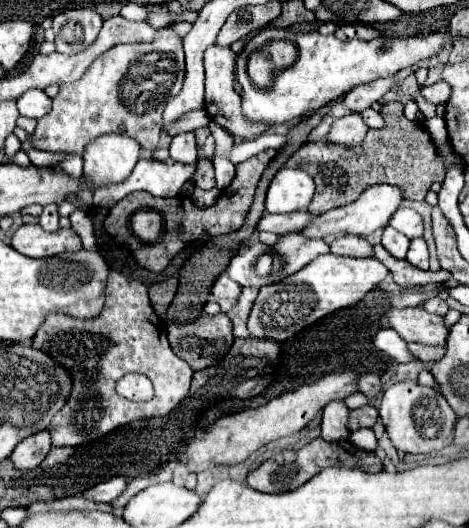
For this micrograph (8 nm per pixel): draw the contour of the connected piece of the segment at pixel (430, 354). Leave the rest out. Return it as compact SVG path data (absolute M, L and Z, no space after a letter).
M409 343L407 349L411 351L411 355L423 363L427 361L439 361L445 355L445 347L437 347L437 345L417 345L417 343Z

